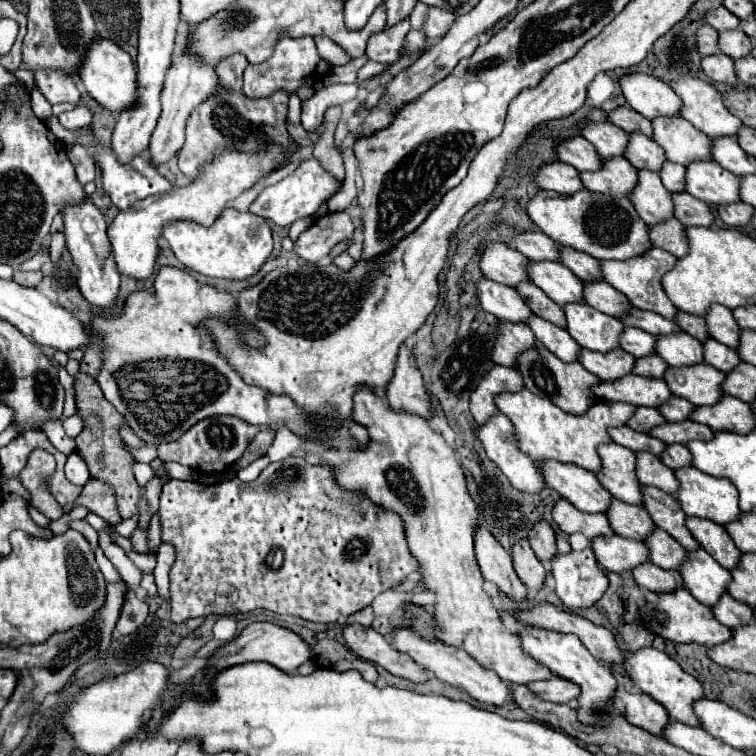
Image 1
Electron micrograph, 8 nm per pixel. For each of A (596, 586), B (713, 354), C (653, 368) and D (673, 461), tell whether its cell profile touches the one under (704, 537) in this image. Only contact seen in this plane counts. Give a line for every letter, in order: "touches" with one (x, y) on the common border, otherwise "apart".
A: apart
B: apart
C: apart
D: apart

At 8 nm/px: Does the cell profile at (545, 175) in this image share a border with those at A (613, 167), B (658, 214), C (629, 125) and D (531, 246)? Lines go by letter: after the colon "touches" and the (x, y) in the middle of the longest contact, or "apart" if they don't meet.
A: touches (581, 180)
B: apart
C: apart
D: apart

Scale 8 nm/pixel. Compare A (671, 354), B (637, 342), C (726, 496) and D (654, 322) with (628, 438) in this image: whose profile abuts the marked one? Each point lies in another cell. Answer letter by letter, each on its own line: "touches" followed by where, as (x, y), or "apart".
A: apart
B: apart
C: apart
D: apart

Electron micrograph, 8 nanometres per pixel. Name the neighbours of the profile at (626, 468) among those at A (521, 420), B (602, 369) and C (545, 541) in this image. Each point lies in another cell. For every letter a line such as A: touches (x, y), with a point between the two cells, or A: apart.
A: touches (600, 455)
B: apart
C: apart

